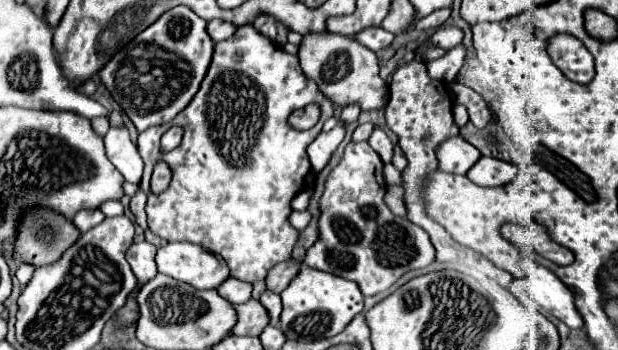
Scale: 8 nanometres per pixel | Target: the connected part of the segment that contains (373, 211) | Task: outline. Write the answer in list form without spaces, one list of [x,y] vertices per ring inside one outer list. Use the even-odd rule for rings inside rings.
[[[349,142],[345,146],[343,158],[329,172],[325,180],[325,190],[319,200],[319,208],[321,208],[321,216],[317,224],[319,238],[307,250],[303,262],[309,268],[331,272],[335,276],[357,282],[363,296],[373,296],[377,292],[383,292],[391,284],[395,284],[405,272],[429,266],[435,260],[435,248],[429,236],[407,218],[399,218],[391,214],[391,210],[383,202],[383,196],[385,196],[385,180],[383,180],[383,162],[379,154],[367,142]]]

